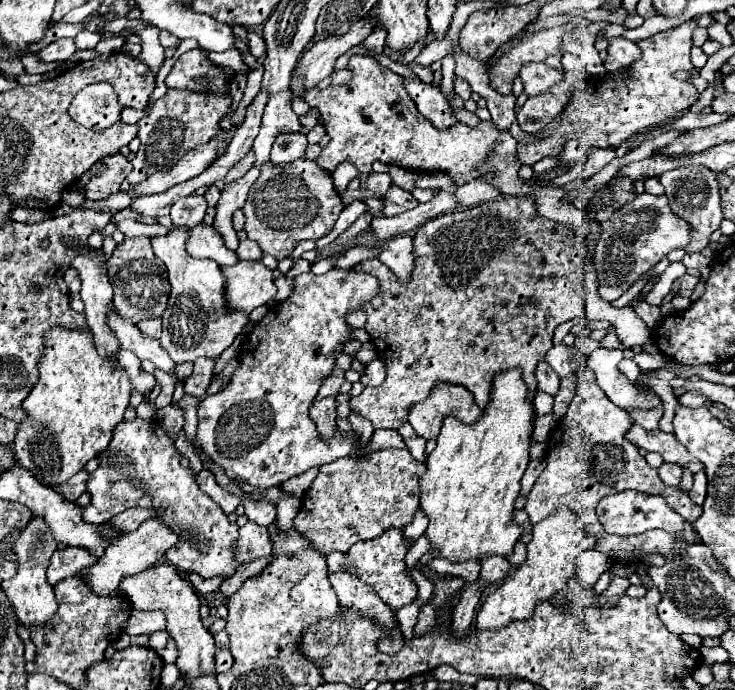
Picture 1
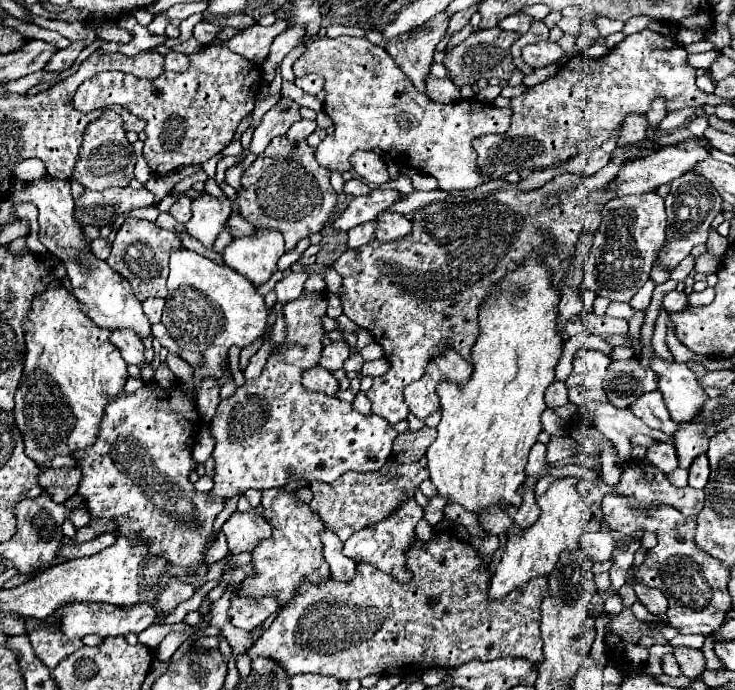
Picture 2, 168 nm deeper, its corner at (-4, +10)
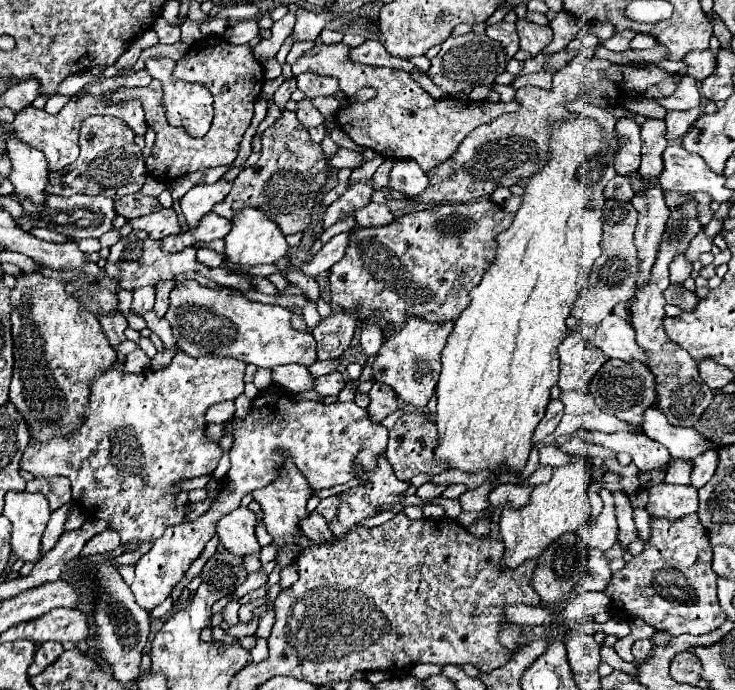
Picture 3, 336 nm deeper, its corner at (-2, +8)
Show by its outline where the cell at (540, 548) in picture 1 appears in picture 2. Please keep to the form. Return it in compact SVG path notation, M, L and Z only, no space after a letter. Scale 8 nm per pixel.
M564 477L564 479L558 479L554 485L550 485L548 491L538 499L538 507L542 513L536 525L524 531L522 535L508 535L506 551L490 581L490 589L488 589L490 601L500 601L512 589L524 587L528 581L536 577L550 575L562 551L576 551L580 547L578 545L580 535L584 533L584 525L592 519L592 511L584 505L576 489L576 481L578 481L576 477Z

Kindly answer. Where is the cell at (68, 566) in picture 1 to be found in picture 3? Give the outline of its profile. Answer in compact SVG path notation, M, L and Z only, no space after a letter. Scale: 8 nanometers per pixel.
M106 529L98 535L94 535L82 549L82 555L98 555L114 551L120 545L120 535L116 535L112 529Z

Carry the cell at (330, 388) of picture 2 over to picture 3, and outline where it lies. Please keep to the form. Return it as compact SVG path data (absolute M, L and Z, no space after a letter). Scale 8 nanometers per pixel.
M280 365L280 367L272 367L272 381L286 393L300 393L312 389L314 377L310 375L308 367Z

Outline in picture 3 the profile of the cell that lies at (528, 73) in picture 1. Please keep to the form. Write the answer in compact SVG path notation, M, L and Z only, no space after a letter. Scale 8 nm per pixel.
M516 19L516 31L520 37L520 49L530 55L542 53L542 49L552 41L550 25L536 25L526 19Z

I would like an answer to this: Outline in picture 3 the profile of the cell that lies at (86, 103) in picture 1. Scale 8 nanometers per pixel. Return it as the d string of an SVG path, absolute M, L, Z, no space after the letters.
M220 37L200 39L198 45L186 53L186 57L177 61L172 78L174 81L198 81L212 91L215 99L214 118L206 137L194 139L186 135L182 129L174 129L166 123L166 115L162 109L162 83L156 79L152 79L148 87L118 89L110 95L114 103L122 99L140 99L144 105L146 122L156 131L156 143L152 147L152 155L146 159L146 169L156 177L168 177L164 181L174 181L198 169L230 165L238 155L242 135L250 127L254 115L254 99L260 95L264 83L264 67L256 61L252 47L232 45Z

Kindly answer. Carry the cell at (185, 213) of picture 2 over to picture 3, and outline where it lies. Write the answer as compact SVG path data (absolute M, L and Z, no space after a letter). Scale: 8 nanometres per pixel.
M172 207L170 209L160 209L156 213L150 213L150 215L144 215L144 217L138 217L138 219L132 219L130 225L132 225L134 231L148 233L148 237L154 239L154 241L180 231L176 211Z

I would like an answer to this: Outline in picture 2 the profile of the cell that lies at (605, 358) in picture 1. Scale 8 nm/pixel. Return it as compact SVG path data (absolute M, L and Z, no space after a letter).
M658 389L634 397L630 409L632 409L632 413L634 413L636 417L640 417L644 423L652 425L652 429L660 429L660 431L664 431L664 433L676 433L676 429L678 429L676 425L672 425L672 419L670 419L670 415L668 415L666 405L664 405L662 393L660 393Z

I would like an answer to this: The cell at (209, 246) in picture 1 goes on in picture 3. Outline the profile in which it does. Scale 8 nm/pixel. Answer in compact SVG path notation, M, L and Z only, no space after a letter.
M224 179L214 185L206 185L206 183L194 185L180 203L188 225L196 227L202 215L210 213L216 203L222 203L226 199L230 189L232 189L232 181L224 181Z

